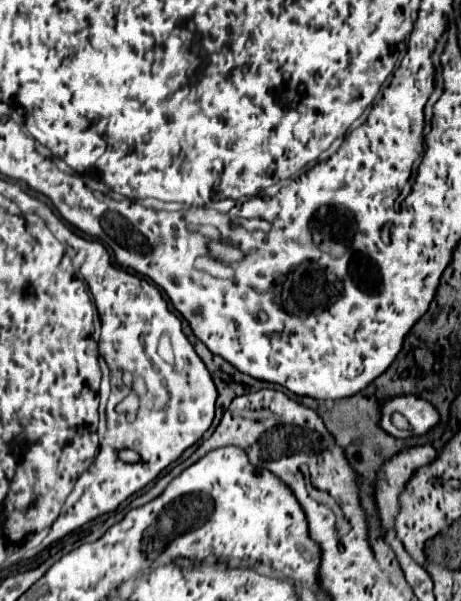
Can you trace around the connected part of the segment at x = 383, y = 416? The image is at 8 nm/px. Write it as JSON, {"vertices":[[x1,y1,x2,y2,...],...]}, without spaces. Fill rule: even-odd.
{"vertices":[[396,395,396,397,380,403,380,427,394,437,404,439,404,437,410,437,410,435,422,435,422,433,430,431,436,423,438,423,436,409,426,399,420,399,416,395],[394,411,402,413,410,421,412,429,408,433,396,429,390,423,390,415]]}

